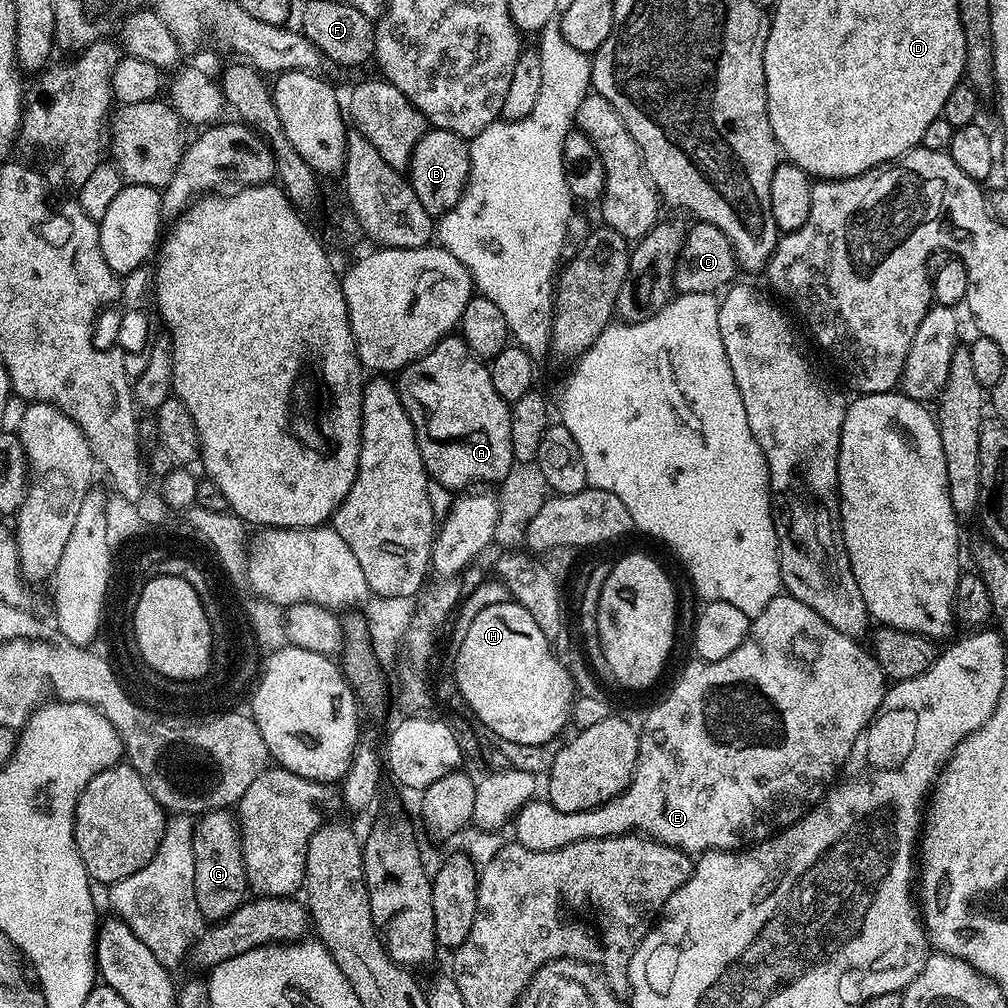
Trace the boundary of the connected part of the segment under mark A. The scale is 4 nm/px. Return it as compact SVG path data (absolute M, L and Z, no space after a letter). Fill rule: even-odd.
M449 334L441 338L425 356L418 357L413 364L400 369L395 386L402 406L414 426L424 469L434 477L435 483L437 480L444 488L468 490L473 486L492 486L488 484L495 485L508 477L509 470L514 467L510 446L512 409L500 397L498 390L494 390L488 364L468 349L463 336Z

